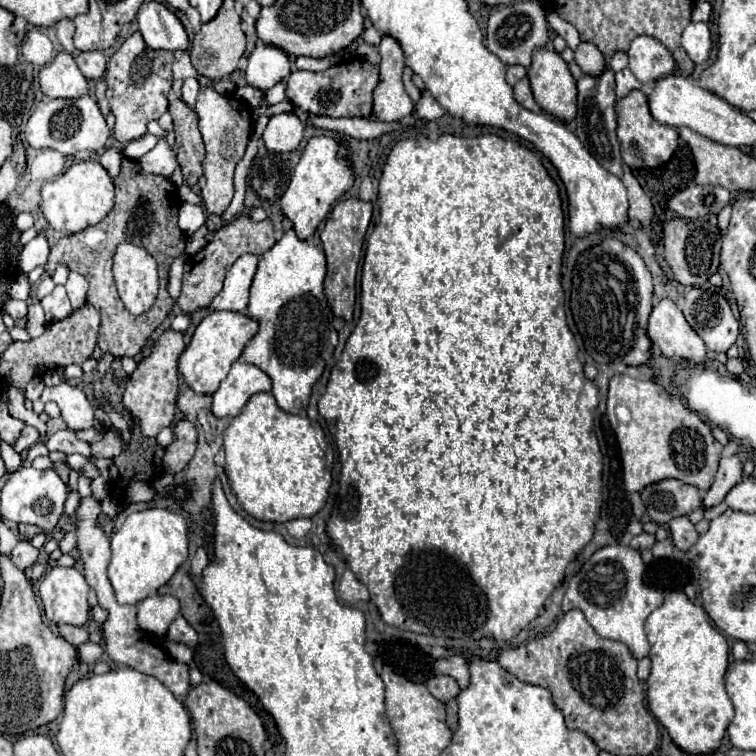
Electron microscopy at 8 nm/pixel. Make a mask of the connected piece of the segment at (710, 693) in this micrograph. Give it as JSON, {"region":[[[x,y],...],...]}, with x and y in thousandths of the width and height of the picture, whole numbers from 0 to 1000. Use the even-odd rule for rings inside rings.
{"region":[[[897,780],[881,786],[878,799],[857,815],[852,833],[862,873],[862,886],[854,899],[854,923],[862,944],[910,997],[944,995],[971,947],[958,910],[958,889],[963,884],[960,844],[942,828],[931,804],[915,799]]]}

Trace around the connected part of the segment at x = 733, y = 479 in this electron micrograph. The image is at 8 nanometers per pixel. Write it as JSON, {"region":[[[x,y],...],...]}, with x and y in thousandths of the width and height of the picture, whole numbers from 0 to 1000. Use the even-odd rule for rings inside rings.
{"region":[[[971,601],[971,603],[958,603],[952,608],[952,616],[950,616],[950,624],[947,624],[947,632],[944,632],[944,640],[939,643],[939,648],[931,653],[931,664],[934,669],[947,669],[958,661],[958,656],[981,635],[981,611],[979,611],[979,603]]]}

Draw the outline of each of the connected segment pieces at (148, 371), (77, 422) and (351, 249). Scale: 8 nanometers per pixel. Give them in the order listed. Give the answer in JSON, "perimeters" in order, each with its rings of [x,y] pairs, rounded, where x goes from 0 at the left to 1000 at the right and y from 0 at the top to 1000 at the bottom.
{"perimeters":[[[[220,437],[198,463],[198,471],[188,474],[183,487],[169,500],[167,516],[161,521],[161,537],[172,553],[185,556],[185,569],[190,577],[206,577],[214,566],[228,563],[233,548],[233,524],[235,524],[235,489],[233,476],[243,466],[246,455],[238,439]]],[[[79,505],[71,513],[58,513],[56,532],[63,532],[63,529],[71,529],[79,537],[82,553],[87,556],[93,569],[116,569],[116,566],[122,566],[124,540],[114,529],[108,516],[87,508],[87,505]]],[[[455,262],[442,272],[442,278],[437,280],[437,286],[431,291],[431,299],[423,310],[429,336],[431,336],[431,344],[434,344],[434,362],[431,362],[431,370],[429,370],[429,389],[434,394],[434,402],[439,405],[442,418],[455,421],[458,426],[466,423],[466,413],[468,413],[471,357],[474,357],[479,320],[481,320],[489,288],[492,288],[492,270],[489,267],[481,267],[476,262]]]]}

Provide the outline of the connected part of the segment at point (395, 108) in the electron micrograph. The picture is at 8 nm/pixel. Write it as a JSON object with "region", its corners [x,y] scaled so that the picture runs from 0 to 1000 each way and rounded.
{"region":[[[508,48],[503,61],[505,71],[503,82],[503,108],[495,119],[495,148],[489,159],[503,161],[521,161],[540,153],[548,143],[548,135],[534,119],[532,111],[532,93],[534,93],[534,69],[524,50]]]}

